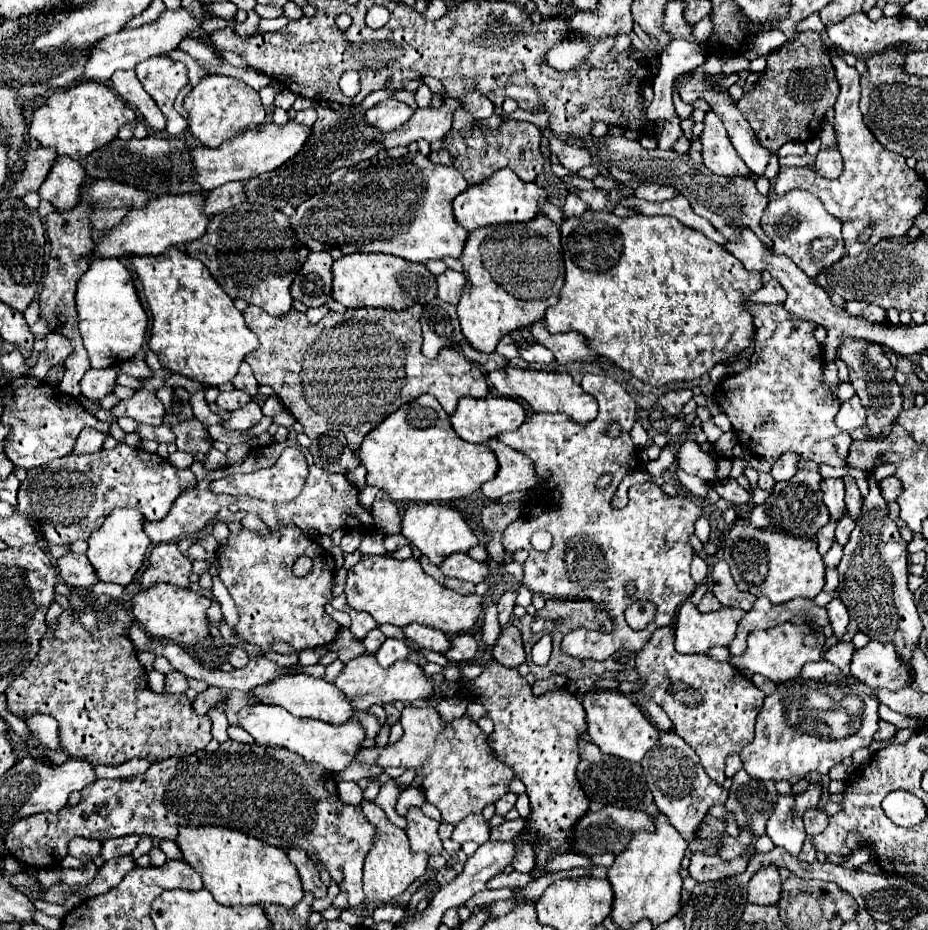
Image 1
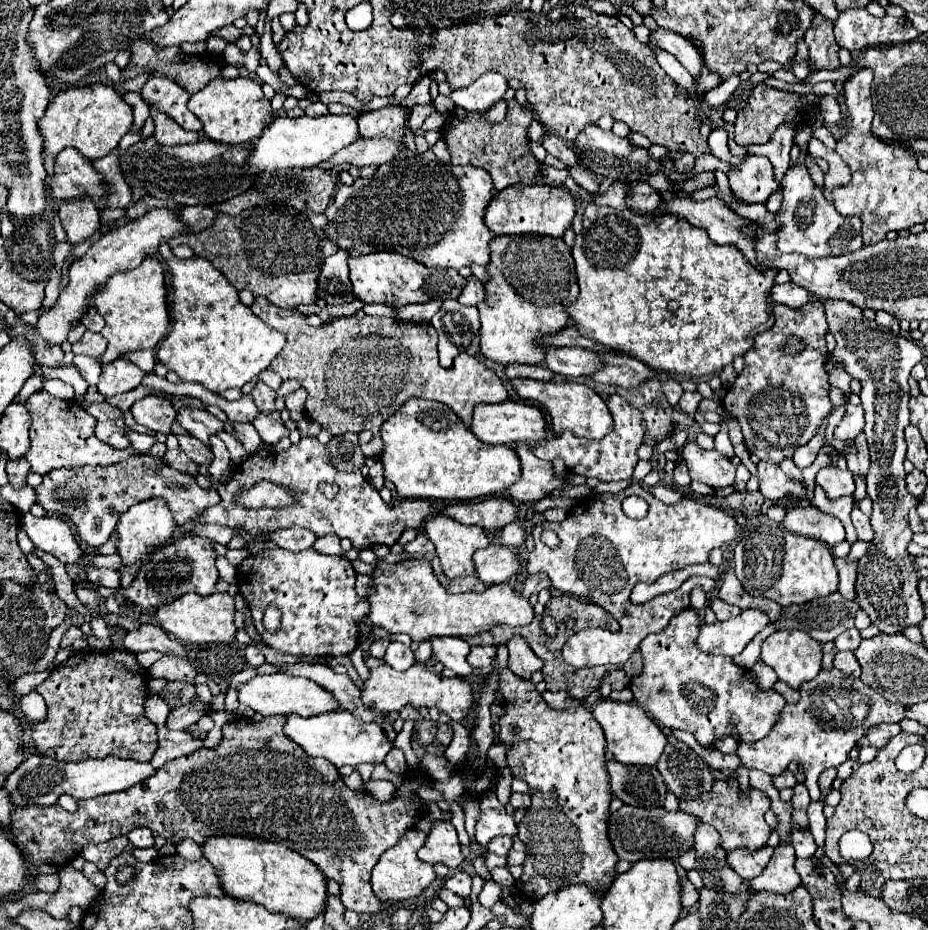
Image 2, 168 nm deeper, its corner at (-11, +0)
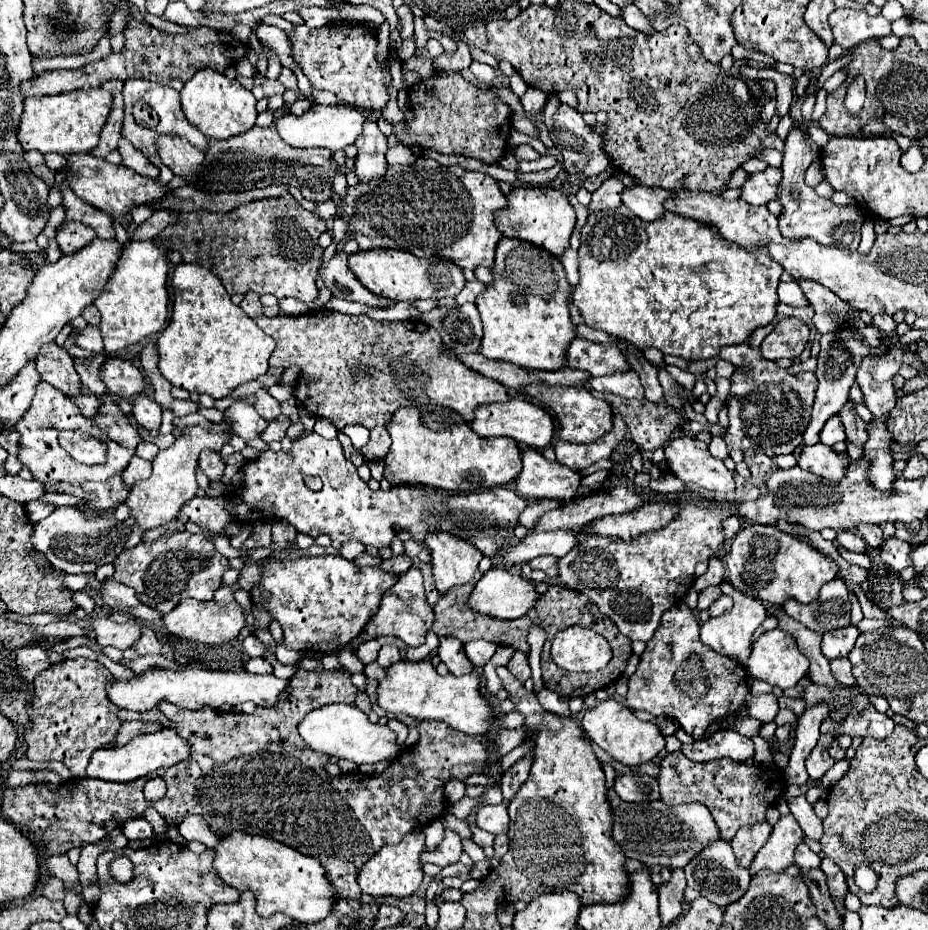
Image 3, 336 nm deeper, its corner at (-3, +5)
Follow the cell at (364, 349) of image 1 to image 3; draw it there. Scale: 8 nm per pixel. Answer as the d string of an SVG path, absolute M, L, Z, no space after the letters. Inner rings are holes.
M247 293L241 301L241 309L267 333L275 339L275 351L269 359L269 367L291 367L297 365L301 369L299 381L295 387L297 401L313 415L329 419L339 431L349 423L359 423L369 429L371 439L361 449L363 457L367 461L383 459L389 451L391 437L385 431L385 423L391 419L393 411L399 407L419 407L419 405L443 405L453 411L457 411L467 423L473 421L473 409L477 405L495 403L495 401L507 401L507 389L495 381L487 379L485 375L463 367L459 359L449 355L449 351L443 347L443 341L439 339L439 333L427 327L423 321L407 319L407 321L373 321L367 315L343 315L329 309L317 309L301 317L291 317L285 313L279 313L277 317L265 317L263 305L259 301L257 293Z

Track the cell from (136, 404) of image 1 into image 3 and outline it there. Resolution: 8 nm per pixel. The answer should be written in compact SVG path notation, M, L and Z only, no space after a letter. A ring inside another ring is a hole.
M135 395L133 401L133 417L137 421L137 425L145 427L147 431L153 431L153 429L159 429L161 425L161 407L147 395Z

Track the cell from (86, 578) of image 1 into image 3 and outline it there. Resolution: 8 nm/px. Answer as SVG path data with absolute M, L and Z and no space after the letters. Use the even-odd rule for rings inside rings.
M107 579L103 581L101 585L101 591L103 591L103 603L113 609L113 611L121 611L121 613L129 613L133 615L135 619L143 619L143 621L157 621L161 619L161 613L153 611L151 607L143 605L135 591L127 585L121 585L119 581L115 579Z

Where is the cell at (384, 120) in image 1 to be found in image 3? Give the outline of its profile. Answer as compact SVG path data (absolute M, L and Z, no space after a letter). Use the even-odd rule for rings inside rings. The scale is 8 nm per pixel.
M367 117L363 123L363 133L355 141L359 147L359 155L355 159L355 173L359 181L371 181L375 177L381 177L387 171L387 137L379 131L377 121L373 117Z

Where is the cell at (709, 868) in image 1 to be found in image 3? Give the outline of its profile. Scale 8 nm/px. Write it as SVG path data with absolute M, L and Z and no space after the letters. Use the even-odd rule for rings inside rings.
M757 823L751 827L743 827L737 831L737 835L731 841L733 853L737 857L739 867L749 867L753 857L759 853L759 849L767 843L771 833L771 825L769 823Z

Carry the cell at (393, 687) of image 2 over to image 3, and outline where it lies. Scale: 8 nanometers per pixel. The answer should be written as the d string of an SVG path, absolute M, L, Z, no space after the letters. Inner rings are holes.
M399 661L385 669L385 677L377 685L377 705L389 715L403 713L419 721L435 719L467 735L483 735L493 723L493 711L481 697L479 683L481 679L473 673L461 677L449 673L441 677L429 661Z

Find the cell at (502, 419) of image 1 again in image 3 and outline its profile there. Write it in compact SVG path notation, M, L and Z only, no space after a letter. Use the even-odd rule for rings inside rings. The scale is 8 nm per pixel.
M511 397L505 403L479 405L475 409L475 419L471 421L471 429L479 437L511 437L517 443L523 443L523 445L533 447L533 449L549 447L553 441L553 419L551 419L551 415L537 405L533 405L525 399L515 399L515 397Z

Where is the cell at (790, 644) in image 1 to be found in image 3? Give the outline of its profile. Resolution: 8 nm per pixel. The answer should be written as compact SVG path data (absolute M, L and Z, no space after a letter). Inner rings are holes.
M773 629L773 631L765 631L755 643L753 643L753 653L749 657L747 669L751 673L751 677L763 679L773 687L779 689L789 689L793 687L803 675L807 675L809 671L809 659L799 651L795 639L781 629Z

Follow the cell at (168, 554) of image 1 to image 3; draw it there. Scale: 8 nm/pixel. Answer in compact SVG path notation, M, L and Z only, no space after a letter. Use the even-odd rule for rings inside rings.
M181 531L171 537L161 537L153 543L141 541L135 549L123 551L113 565L113 577L123 585L133 587L139 601L159 613L167 613L185 597L199 601L211 599L213 591L221 587L221 577L227 571L227 557L217 553L207 537Z

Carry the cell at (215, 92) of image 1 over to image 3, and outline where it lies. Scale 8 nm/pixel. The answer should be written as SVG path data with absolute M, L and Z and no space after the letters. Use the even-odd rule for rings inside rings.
M199 69L181 89L181 105L187 121L191 121L205 137L229 139L249 131L257 119L257 99L239 81L227 79L223 73Z

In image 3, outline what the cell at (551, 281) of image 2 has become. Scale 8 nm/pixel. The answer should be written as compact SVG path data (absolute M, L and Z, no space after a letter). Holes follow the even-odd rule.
M501 237L493 263L493 283L477 297L483 321L481 353L487 359L509 361L527 369L555 371L565 367L565 351L575 337L569 315L571 285L561 261L529 241Z

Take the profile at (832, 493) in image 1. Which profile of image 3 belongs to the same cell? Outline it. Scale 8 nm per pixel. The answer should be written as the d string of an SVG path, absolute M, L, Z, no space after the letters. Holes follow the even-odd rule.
M817 443L811 447L803 447L803 451L797 453L797 463L801 469L837 485L845 477L845 469L849 467L851 459L847 455L835 453L823 443Z

